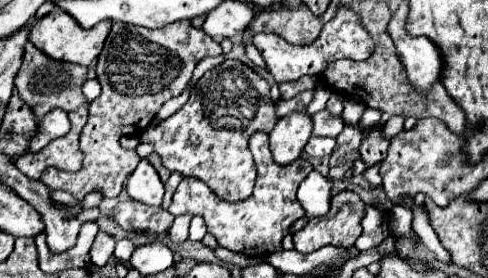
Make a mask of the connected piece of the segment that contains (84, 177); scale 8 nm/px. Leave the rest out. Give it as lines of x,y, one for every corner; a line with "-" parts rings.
176,21
154,31
126,23
112,23
112,31
106,37
96,65
96,79
102,85
102,95
90,103
90,117
80,135
84,165
76,173
46,169
40,181
48,189
62,189
72,193
78,201
92,191
100,191
102,197
118,197
124,179
136,169
141,160
137,155
135,157
135,151
123,149
120,139
124,135
138,135
148,129
156,111
168,99
184,93
196,63
206,55
220,53
220,43
202,33
202,29
194,29
190,21

